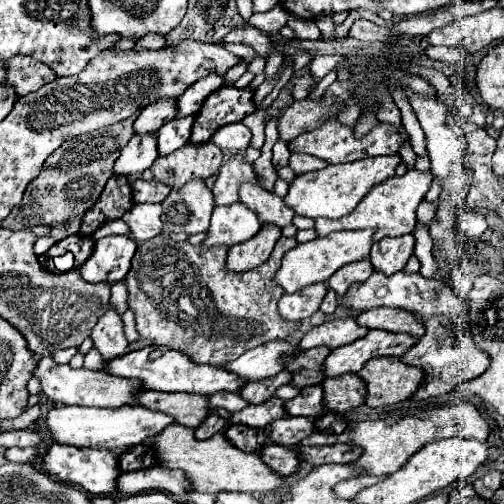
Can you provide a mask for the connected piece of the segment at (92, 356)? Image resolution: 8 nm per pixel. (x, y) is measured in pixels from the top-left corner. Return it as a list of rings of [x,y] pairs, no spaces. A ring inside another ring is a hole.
[[[92,347],[92,349],[85,355],[83,367],[93,371],[106,372],[106,368],[103,367],[103,365],[104,360],[102,359],[102,356],[94,347]]]

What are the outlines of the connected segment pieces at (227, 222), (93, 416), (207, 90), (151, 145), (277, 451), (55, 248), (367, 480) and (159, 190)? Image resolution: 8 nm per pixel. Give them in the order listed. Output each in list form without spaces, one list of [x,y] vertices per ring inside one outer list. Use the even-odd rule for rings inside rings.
[[[244,203],[218,205],[212,211],[212,221],[202,243],[206,247],[232,247],[254,237],[260,227],[262,223]]]
[[[56,405],[48,411],[46,417],[46,429],[50,435],[50,441],[60,445],[72,445],[78,449],[126,449],[138,443],[144,443],[146,439],[154,437],[164,429],[164,425],[174,423],[172,417],[150,411],[142,405],[122,405],[118,409],[94,409],[94,407],[78,407],[78,405]]]
[[[208,75],[200,81],[196,81],[194,85],[190,85],[180,99],[176,99],[176,117],[182,119],[182,117],[190,117],[190,115],[196,115],[204,103],[204,99],[214,93],[218,87],[222,87],[224,79],[222,77],[216,77],[216,75]]]
[[[134,135],[114,163],[114,173],[136,179],[156,161],[156,135]]]
[[[268,443],[262,447],[260,451],[260,459],[278,475],[290,475],[298,469],[298,461],[300,457],[296,457],[296,451],[294,449],[284,449],[282,445],[274,445],[274,443]]]
[[[72,235],[72,237],[68,237],[68,239],[62,239],[60,243],[52,245],[44,255],[38,257],[38,261],[40,261],[40,265],[42,265],[44,269],[54,271],[56,267],[54,267],[54,263],[52,263],[52,259],[54,259],[56,255],[64,255],[66,251],[72,251],[74,257],[76,257],[76,267],[80,267],[80,265],[90,257],[92,249],[94,249],[94,241],[92,241],[90,237]]]
[[[384,475],[382,477],[352,477],[352,479],[344,479],[344,481],[336,483],[332,487],[332,491],[340,499],[352,499],[360,489],[370,487],[370,485],[374,485],[374,483],[382,481],[382,479],[384,479]]]
[[[136,179],[132,183],[132,199],[134,203],[160,203],[170,193],[168,185],[160,181],[142,181]]]

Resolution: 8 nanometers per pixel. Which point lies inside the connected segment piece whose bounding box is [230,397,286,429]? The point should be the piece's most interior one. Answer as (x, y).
(258, 416)

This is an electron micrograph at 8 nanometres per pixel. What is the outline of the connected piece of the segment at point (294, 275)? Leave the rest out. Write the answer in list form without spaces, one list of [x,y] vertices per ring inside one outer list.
[[[372,229],[364,231],[336,231],[326,237],[318,237],[308,243],[298,243],[294,249],[286,251],[282,257],[282,265],[276,271],[276,285],[280,285],[286,293],[300,291],[312,283],[326,283],[342,265],[366,259],[372,247]]]

